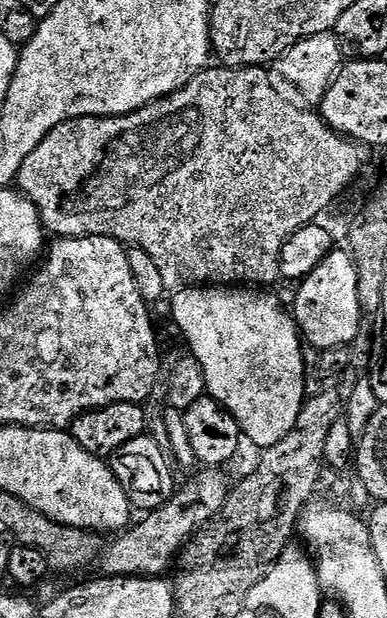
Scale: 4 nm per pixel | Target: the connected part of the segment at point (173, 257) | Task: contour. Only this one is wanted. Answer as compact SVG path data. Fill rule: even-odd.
M207 67L203 69L202 72L196 74L185 87L176 90L176 92L174 92L172 95L161 97L159 101L153 101L153 103L147 105L145 109L137 109L137 111L134 113L129 113L123 117L78 117L75 119L75 121L66 121L64 124L62 124L64 128L72 129L72 133L74 133L76 129L80 131L80 133L74 133L74 135L72 135L72 139L74 139L74 141L80 141L80 145L74 145L74 147L70 147L70 149L72 149L72 155L68 155L68 157L70 157L70 159L74 159L74 157L78 157L78 159L88 159L88 163L92 163L92 171L90 171L90 167L82 167L82 171L80 171L80 167L70 167L70 161L68 161L68 165L66 165L66 163L64 163L64 161L66 161L66 157L64 157L64 159L58 159L58 161L62 163L64 175L68 177L68 179L66 179L66 183L68 183L68 185L72 185L72 187L68 187L68 185L66 185L66 187L54 187L54 189L48 189L48 181L52 181L50 177L54 177L54 173L56 173L56 169L54 169L54 167L56 167L56 153L50 153L50 151L48 151L48 139L43 139L36 147L36 151L32 151L32 155L28 155L28 159L24 159L24 163L18 172L18 179L16 182L17 188L20 190L22 196L27 197L28 200L38 208L38 213L42 217L43 226L45 226L45 228L49 230L51 234L57 235L59 238L111 237L112 239L121 241L122 244L127 247L137 247L139 249L143 249L144 251L148 251L148 255L152 255L152 260L154 260L156 263L156 267L160 267L160 276L162 276L164 279L164 287L167 291L177 291L191 287L270 287L266 285L272 284L273 281L277 282L279 280L278 272L280 271L280 251L284 247L284 243L291 237L292 234L294 234L296 231L300 231L300 227L317 222L319 218L321 218L318 216L320 216L321 213L324 212L325 209L328 208L329 205L332 204L333 201L336 200L337 197L340 196L341 193L344 192L345 189L348 188L349 185L352 184L358 176L361 175L362 168L365 167L366 160L369 159L371 150L367 148L367 146L363 145L360 141L352 141L350 138L342 136L341 133L334 132L334 130L331 129L330 126L322 120L321 116L319 116L317 112L307 111L305 108L302 108L303 110L297 109L297 107L294 106L292 102L285 101L285 99L282 98L281 95L278 94L272 86L270 86L270 77L268 74L266 74L267 70L265 68L214 68L215 67ZM84 129L92 129L92 133L88 133L88 135L82 135L82 131L84 131ZM144 131L148 131L148 135L150 135L150 141L134 141L134 157L124 157L124 153L126 153L126 149L128 149L128 145L130 145L130 139L132 139L132 135L140 135L140 133L144 133ZM82 139L84 139L84 151L88 151L88 153L86 153L86 155L84 155L84 153L82 153L82 155L76 155L76 151L82 151ZM80 179L92 181L92 185L86 185L86 195L80 195L80 205L78 205L76 209L72 209L72 211L64 211L64 215L78 215L76 219L72 219L72 221L78 221L78 223L58 223L58 219L52 219L52 217L50 217L50 213L48 213L48 193L50 193L50 191L62 191L62 189L74 189L74 187L80 183ZM108 217L110 217L110 223L102 223L102 227L98 227L98 223L88 223L88 221L94 221L94 219L100 219L100 221L104 221L104 219L106 219L106 221L108 221Z

